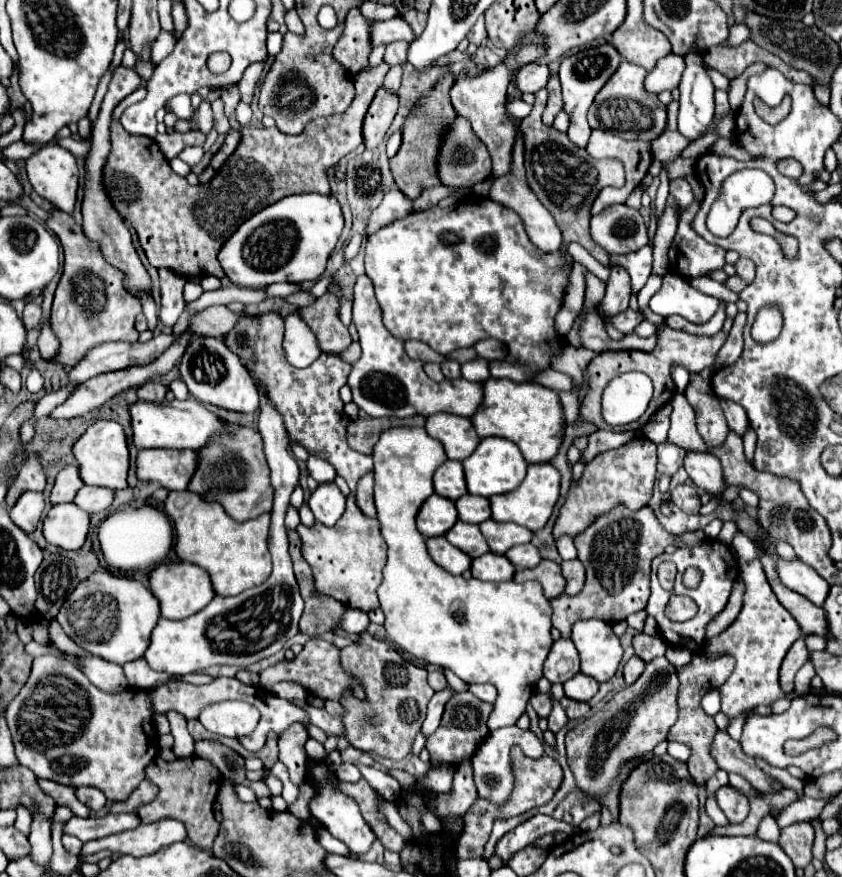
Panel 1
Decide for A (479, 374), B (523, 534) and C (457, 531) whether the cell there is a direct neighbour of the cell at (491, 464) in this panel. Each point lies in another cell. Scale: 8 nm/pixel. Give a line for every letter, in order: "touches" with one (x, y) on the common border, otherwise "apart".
A: apart
B: apart
C: apart

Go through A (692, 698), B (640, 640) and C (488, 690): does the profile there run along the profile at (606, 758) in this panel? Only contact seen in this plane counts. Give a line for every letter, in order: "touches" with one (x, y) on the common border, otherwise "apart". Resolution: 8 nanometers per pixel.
A: touches (677, 704)
B: touches (655, 658)
C: apart

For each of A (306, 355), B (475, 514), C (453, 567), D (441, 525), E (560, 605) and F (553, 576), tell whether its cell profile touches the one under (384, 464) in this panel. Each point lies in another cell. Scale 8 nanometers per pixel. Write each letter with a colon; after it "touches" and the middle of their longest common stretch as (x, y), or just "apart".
A: apart
B: apart
C: touches (438, 564)
D: touches (416, 515)
E: touches (551, 612)
F: touches (536, 582)

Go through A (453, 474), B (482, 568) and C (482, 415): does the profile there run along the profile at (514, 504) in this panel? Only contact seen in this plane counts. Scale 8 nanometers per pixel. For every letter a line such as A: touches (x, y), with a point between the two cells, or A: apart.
A: apart
B: apart
C: touches (538, 463)

